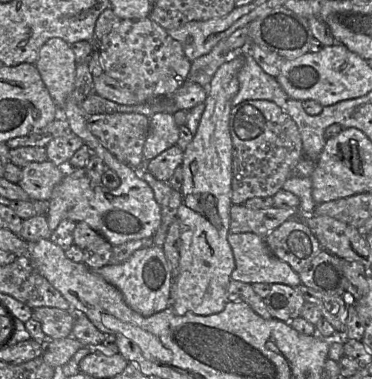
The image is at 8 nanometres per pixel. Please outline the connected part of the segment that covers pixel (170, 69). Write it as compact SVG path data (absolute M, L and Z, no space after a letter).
M149 17L121 20L99 41L99 52L103 71L134 92L140 103L171 96L187 80L191 67L182 45Z

